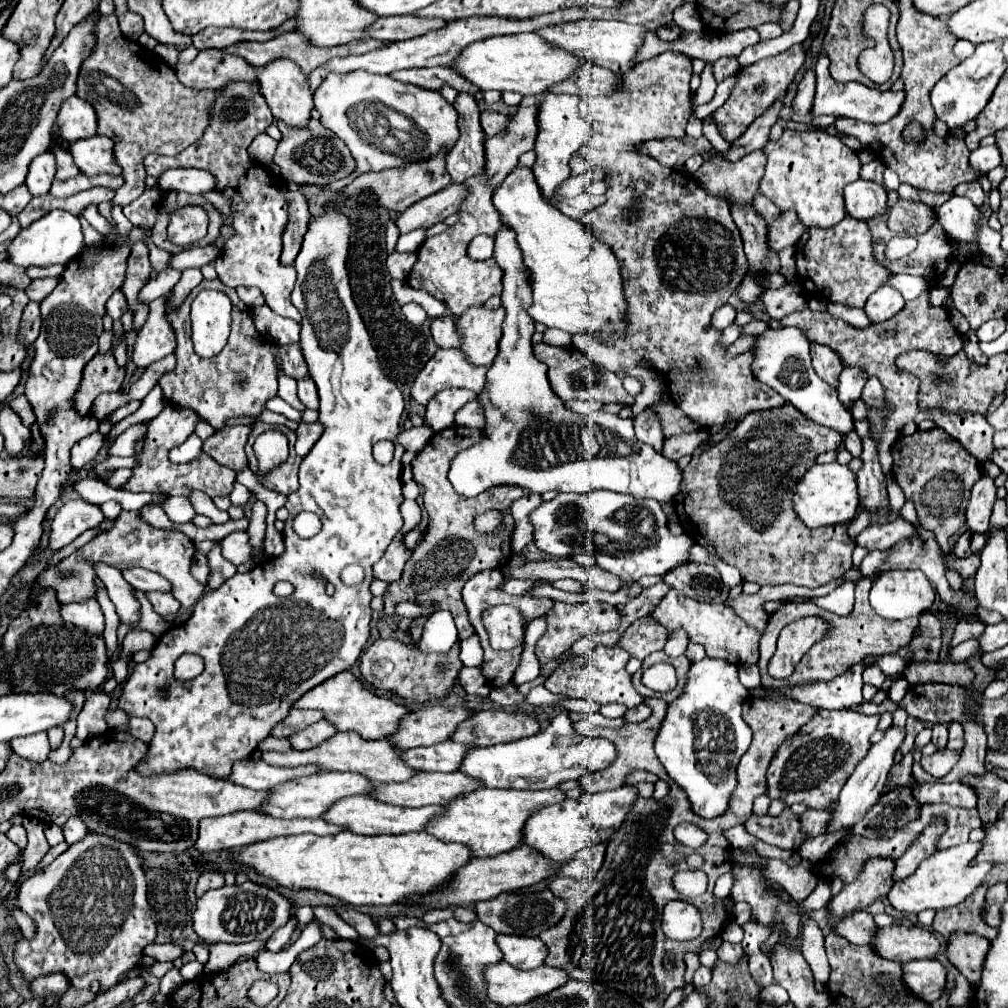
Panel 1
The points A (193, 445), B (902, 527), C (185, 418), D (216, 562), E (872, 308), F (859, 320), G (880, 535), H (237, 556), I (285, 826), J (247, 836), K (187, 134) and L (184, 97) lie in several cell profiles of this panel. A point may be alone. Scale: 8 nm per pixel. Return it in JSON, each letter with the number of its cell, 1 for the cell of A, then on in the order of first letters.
{"A":1,"B":2,"C":3,"D":4,"E":5,"F":6,"G":2,"H":7,"I":8,"J":8,"K":9,"L":9}

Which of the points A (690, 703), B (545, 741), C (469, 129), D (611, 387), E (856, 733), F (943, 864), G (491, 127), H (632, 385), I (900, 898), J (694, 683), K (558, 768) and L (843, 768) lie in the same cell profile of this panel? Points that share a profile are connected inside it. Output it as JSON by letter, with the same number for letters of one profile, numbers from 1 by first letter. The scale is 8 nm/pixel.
{"A":1,"B":2,"C":3,"D":4,"E":5,"F":6,"G":7,"H":8,"I":6,"J":1,"K":2,"L":5}

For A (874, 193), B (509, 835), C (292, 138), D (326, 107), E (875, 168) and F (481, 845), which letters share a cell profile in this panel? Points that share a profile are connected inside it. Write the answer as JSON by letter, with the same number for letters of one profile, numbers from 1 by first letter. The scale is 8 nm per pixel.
{"A":1,"B":2,"C":3,"D":4,"E":5,"F":2}

